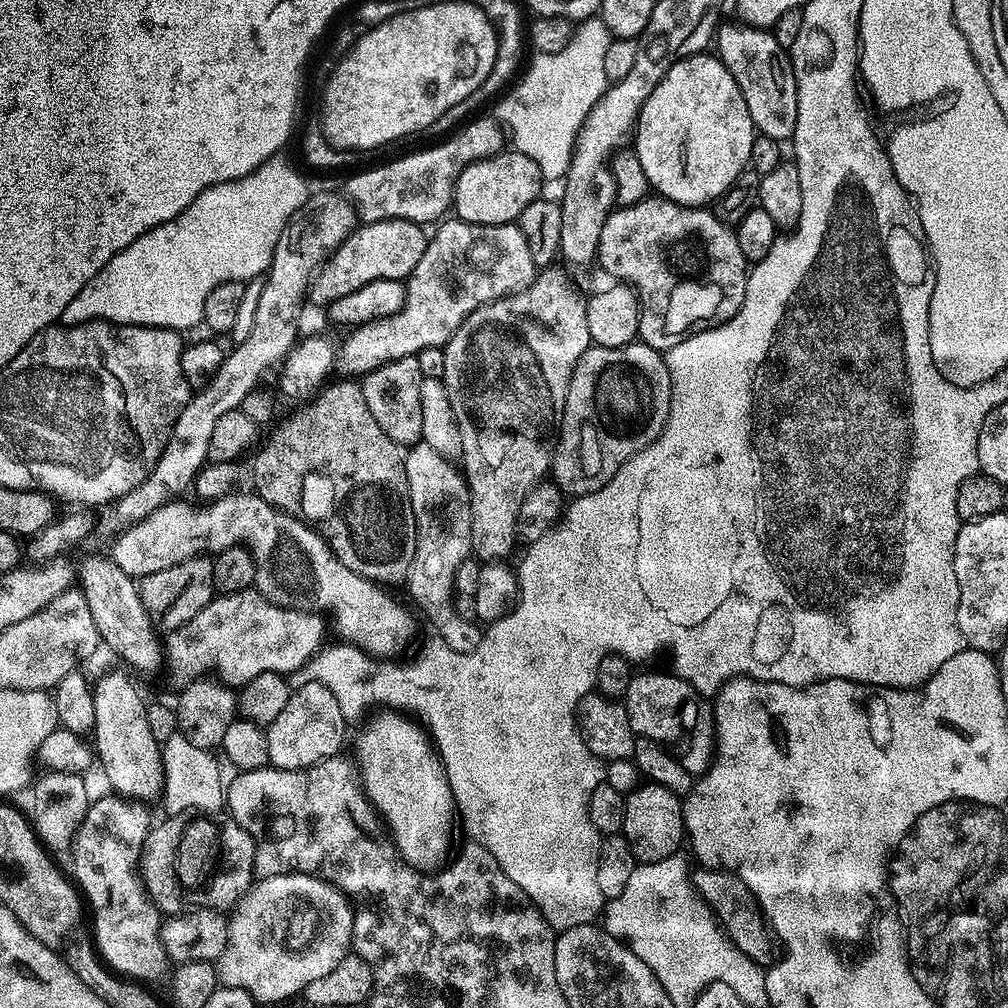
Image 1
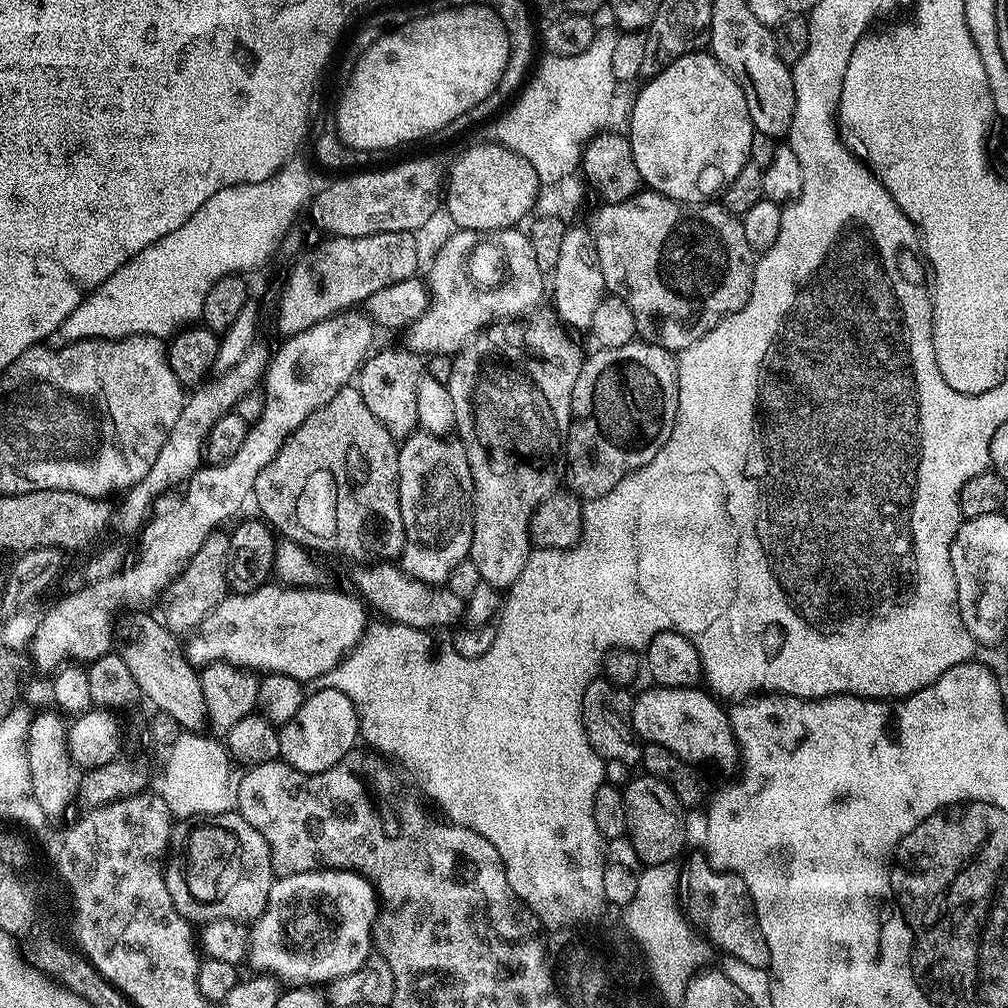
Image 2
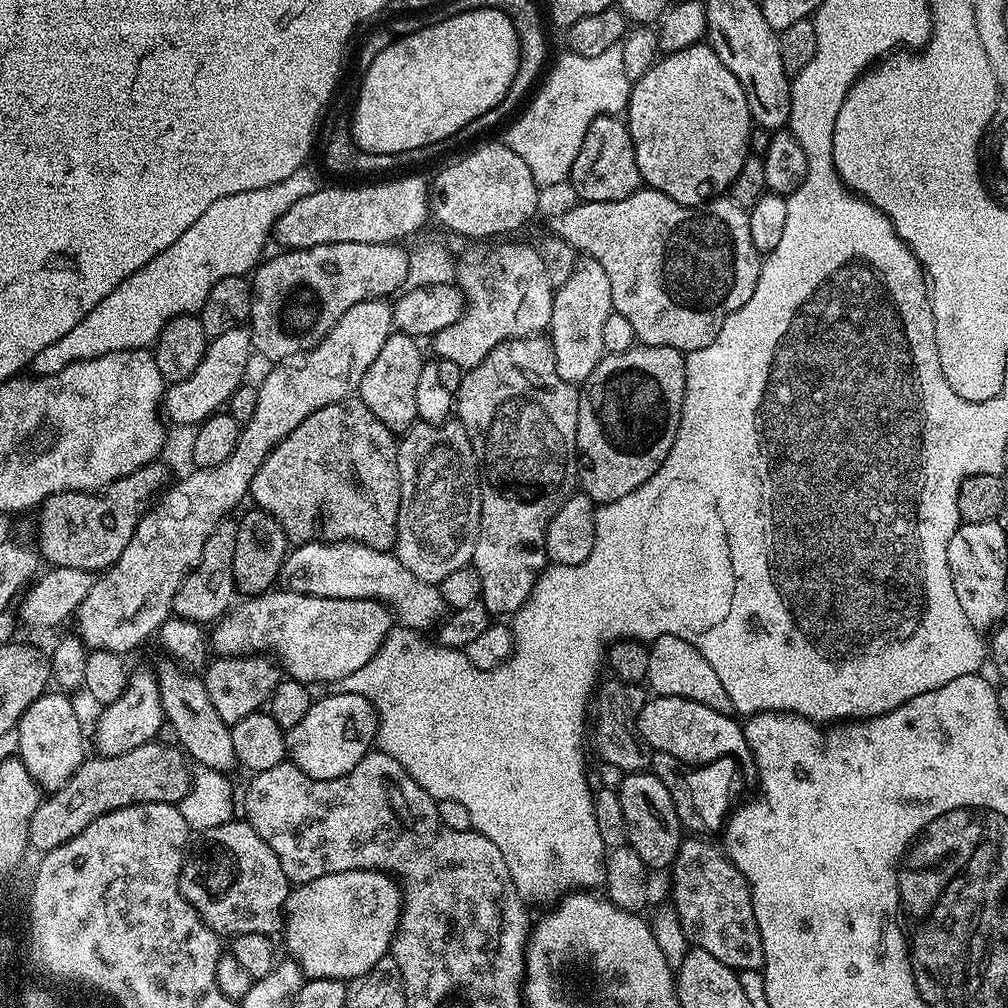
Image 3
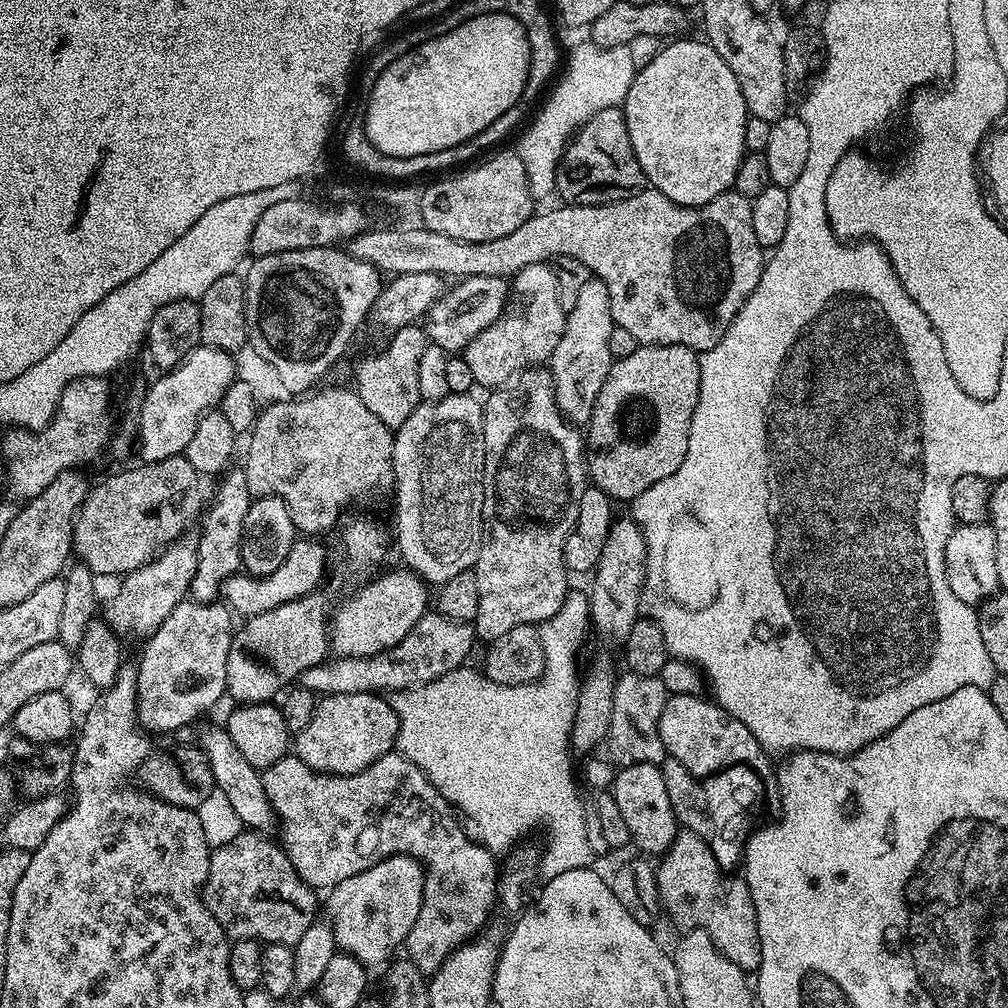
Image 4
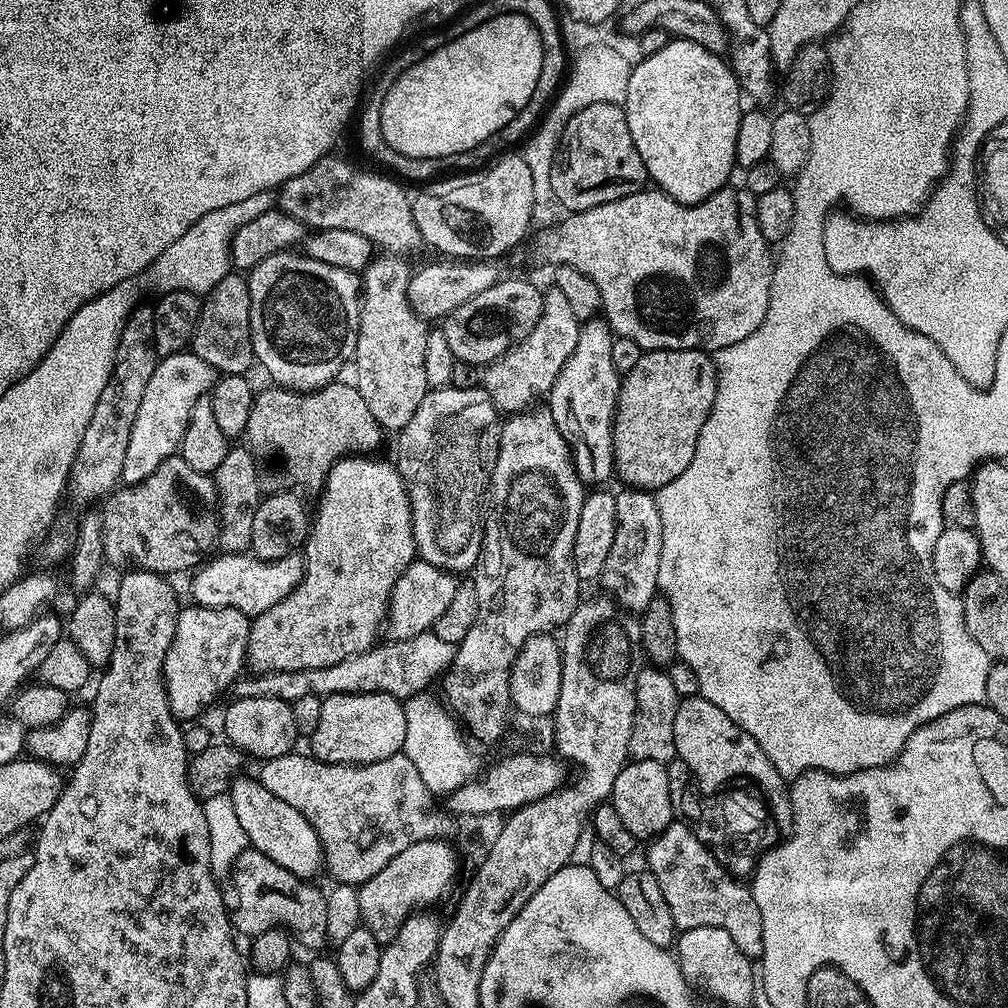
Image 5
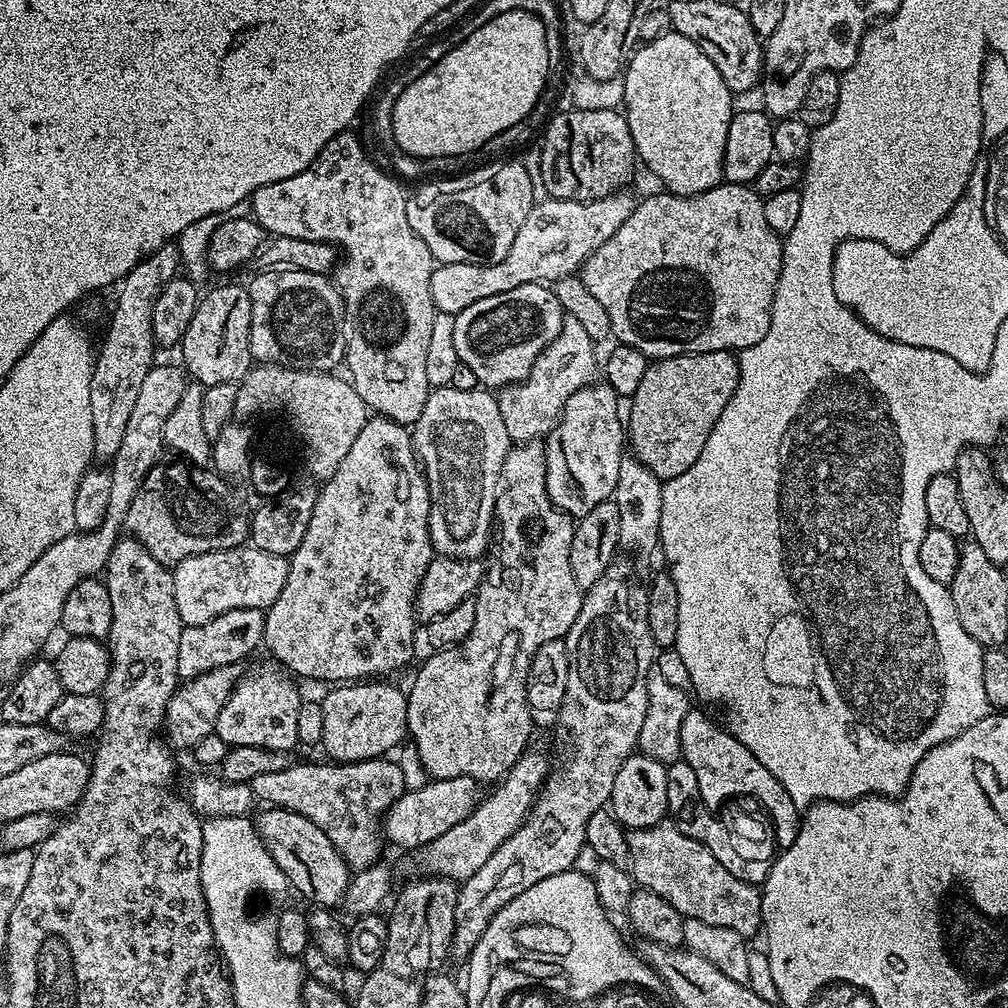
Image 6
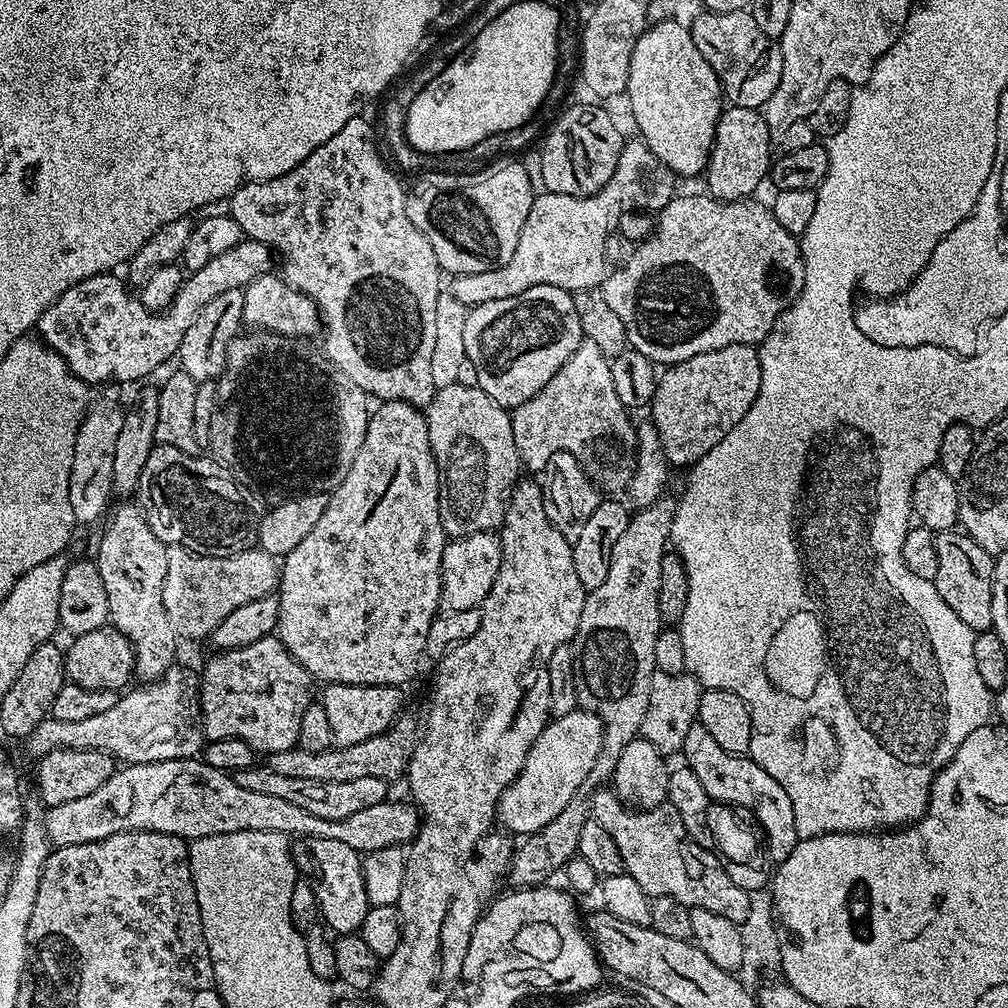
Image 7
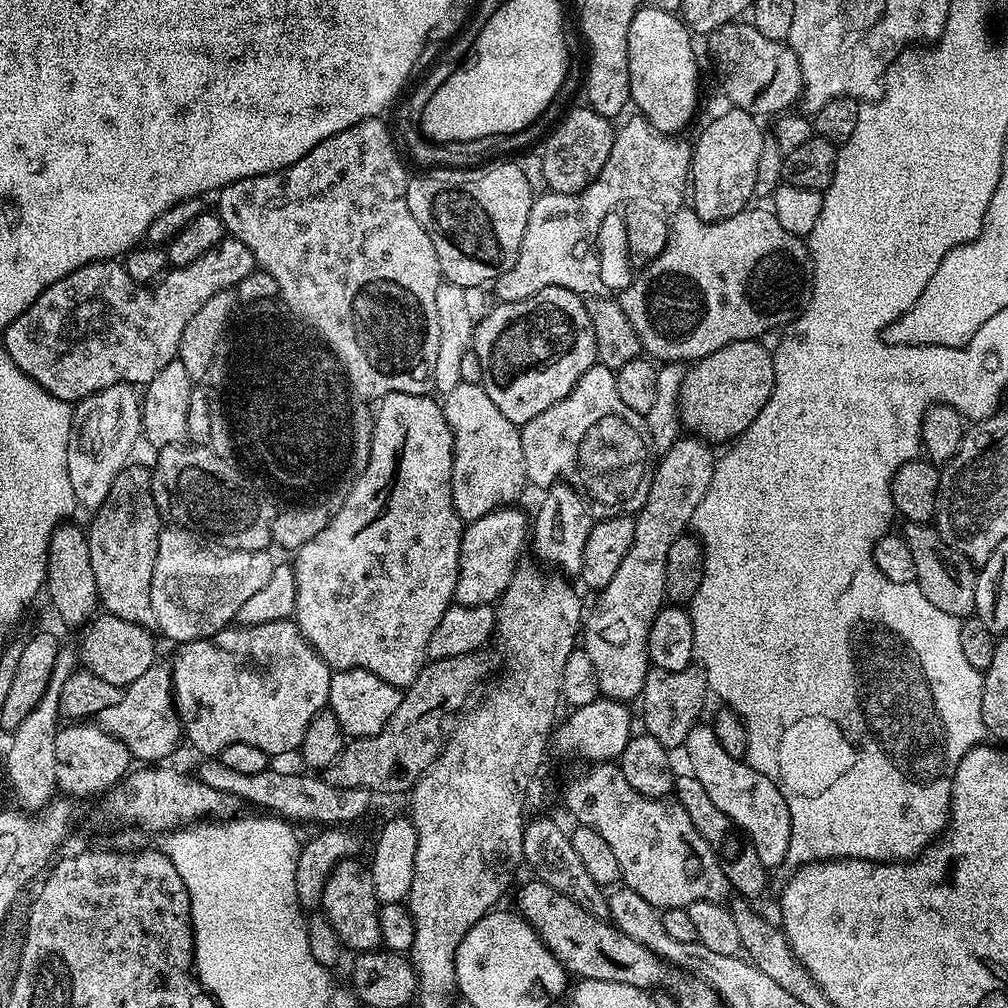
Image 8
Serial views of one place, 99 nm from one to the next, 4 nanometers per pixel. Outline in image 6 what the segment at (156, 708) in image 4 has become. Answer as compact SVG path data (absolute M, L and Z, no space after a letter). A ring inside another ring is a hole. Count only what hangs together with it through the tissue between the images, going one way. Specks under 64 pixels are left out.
M243 608L230 610L226 614L218 614L210 622L202 622L202 626L186 626L178 642L178 677L181 681L192 680L196 676L206 674L218 666L240 664L257 647L261 647L264 638L263 608Z

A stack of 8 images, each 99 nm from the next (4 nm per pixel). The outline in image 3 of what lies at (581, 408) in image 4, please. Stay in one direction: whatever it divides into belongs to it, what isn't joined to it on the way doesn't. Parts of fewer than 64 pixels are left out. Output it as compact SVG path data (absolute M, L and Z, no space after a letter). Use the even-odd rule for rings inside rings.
M581 255L576 261L570 278L566 282L562 282L560 288L555 289L552 298L552 313L548 328L550 333L552 332L552 356L556 359L554 367L556 375L560 379L568 384L580 386L590 378L590 374L594 374L598 362L606 354L602 346L602 329L606 318L613 310L610 278L606 278L606 270L602 270L602 266L598 266L598 262L594 258Z

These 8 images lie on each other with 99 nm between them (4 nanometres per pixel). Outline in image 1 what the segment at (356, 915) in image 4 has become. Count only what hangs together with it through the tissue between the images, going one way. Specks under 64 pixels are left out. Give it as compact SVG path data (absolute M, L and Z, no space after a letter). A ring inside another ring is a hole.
M287 872L281 876L266 876L257 879L252 887L248 889L247 894L231 909L228 916L228 941L226 942L226 950L222 950L220 959L215 961L218 980L223 987L241 988L246 990L261 1005L276 1004L279 1000L288 1000L291 996L299 997L303 993L306 986L310 986L310 982L314 982L318 978L330 974L330 970L334 970L338 966L338 962L342 962L342 958L349 955L352 948L352 918L354 915L353 905L350 903L349 897L341 892L327 880L321 880L319 876L308 876L305 872Z

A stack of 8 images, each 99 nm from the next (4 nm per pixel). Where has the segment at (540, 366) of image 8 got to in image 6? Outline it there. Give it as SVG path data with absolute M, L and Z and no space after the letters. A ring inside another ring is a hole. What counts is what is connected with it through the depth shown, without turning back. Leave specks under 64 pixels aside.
M543 283L518 286L515 290L506 290L506 294L494 294L494 298L481 298L474 306L466 306L466 310L455 313L454 350L458 350L461 364L470 366L474 374L478 374L481 385L488 390L507 388L525 380L534 366L534 362L558 338L564 325L565 311L558 302L555 291Z

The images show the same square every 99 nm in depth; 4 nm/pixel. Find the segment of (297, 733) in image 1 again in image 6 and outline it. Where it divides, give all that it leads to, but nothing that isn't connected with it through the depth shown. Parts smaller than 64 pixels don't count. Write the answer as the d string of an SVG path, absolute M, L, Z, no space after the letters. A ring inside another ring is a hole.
M348 682L343 686L336 686L333 692L328 692L324 697L319 701L322 706L322 738L320 739L320 744L322 745L322 749L324 748L324 752L329 761L339 762L341 764L353 764L354 762L358 762L359 760L375 760L377 758L384 758L389 755L388 752L391 748L396 748L399 746L403 740L406 740L408 736L408 698L407 695L403 691L399 692L398 689L395 688L392 684L384 684L388 682Z

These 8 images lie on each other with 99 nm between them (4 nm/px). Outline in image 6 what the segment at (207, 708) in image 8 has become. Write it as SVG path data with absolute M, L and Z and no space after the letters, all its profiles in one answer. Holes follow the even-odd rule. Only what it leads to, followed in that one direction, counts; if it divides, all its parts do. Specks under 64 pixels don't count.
M245 675L236 684L226 706L218 714L215 731L229 746L258 746L266 750L292 752L298 744L300 692L284 676Z

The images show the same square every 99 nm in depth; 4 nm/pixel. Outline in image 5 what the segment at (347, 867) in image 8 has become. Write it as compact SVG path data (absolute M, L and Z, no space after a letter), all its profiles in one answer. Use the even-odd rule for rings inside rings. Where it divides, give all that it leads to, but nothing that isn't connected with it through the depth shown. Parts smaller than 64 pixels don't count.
M241 774L232 781L232 787L226 794L230 802L234 802L234 814L253 849L300 880L315 881L315 876L325 871L324 848L310 822L306 822L306 818L302 818L302 814L298 814L294 806L289 806L287 802L282 802L282 798L270 794L270 790L262 786L260 779L252 777L251 780L247 774Z

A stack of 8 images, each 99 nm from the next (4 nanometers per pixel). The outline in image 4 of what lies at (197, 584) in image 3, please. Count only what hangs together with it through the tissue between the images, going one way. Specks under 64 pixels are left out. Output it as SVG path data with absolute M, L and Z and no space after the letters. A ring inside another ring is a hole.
M229 467L223 473L220 482L221 484L216 488L216 497L213 500L211 497L210 503L203 513L202 523L199 525L200 532L198 531L196 545L198 566L194 570L190 596L200 604L213 603L221 595L224 583L241 571L242 534L244 533L246 514L253 501L250 490L246 486L246 474L243 467Z

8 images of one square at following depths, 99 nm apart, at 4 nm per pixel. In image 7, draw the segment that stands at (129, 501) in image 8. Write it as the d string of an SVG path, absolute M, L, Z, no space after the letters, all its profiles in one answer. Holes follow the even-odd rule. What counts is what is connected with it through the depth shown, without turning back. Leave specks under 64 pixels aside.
M139 503L118 504L111 509L103 525L104 533L100 536L100 545L96 548L94 559L98 566L98 574L102 574L102 586L106 586L111 627L126 634L126 638L132 643L136 663L135 679L140 682L151 682L173 667L175 660L172 659L176 656L178 643L174 625L170 623L166 606L162 602L169 545L163 544L158 534L150 530L150 522L146 522L144 509Z

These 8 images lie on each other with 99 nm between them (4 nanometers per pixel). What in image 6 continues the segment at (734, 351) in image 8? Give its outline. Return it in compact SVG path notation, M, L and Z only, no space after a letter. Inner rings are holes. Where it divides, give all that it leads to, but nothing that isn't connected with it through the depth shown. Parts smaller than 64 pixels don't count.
M731 351L694 352L687 356L653 359L641 385L630 398L632 413L626 416L626 436L630 441L631 455L645 464L661 482L686 474L686 470L698 462L698 454L702 454L702 446L706 446L710 430L714 430L718 418L722 418L722 410L726 410L739 377L740 361Z

